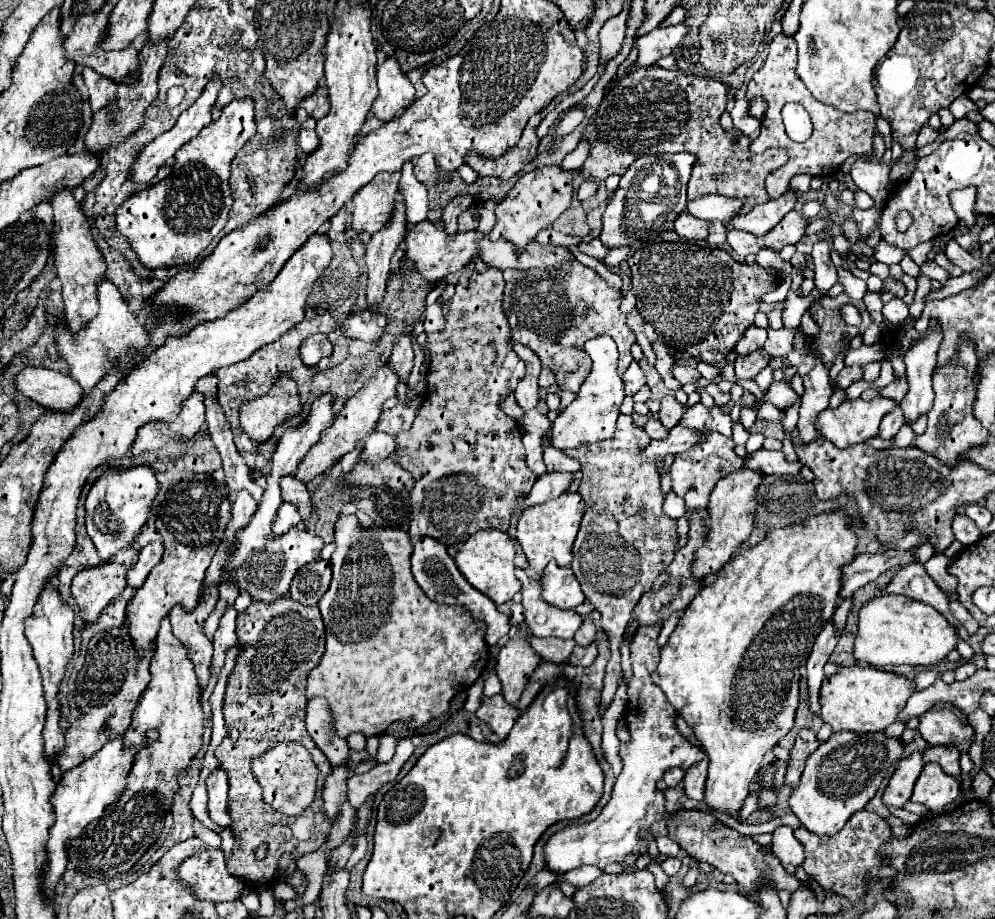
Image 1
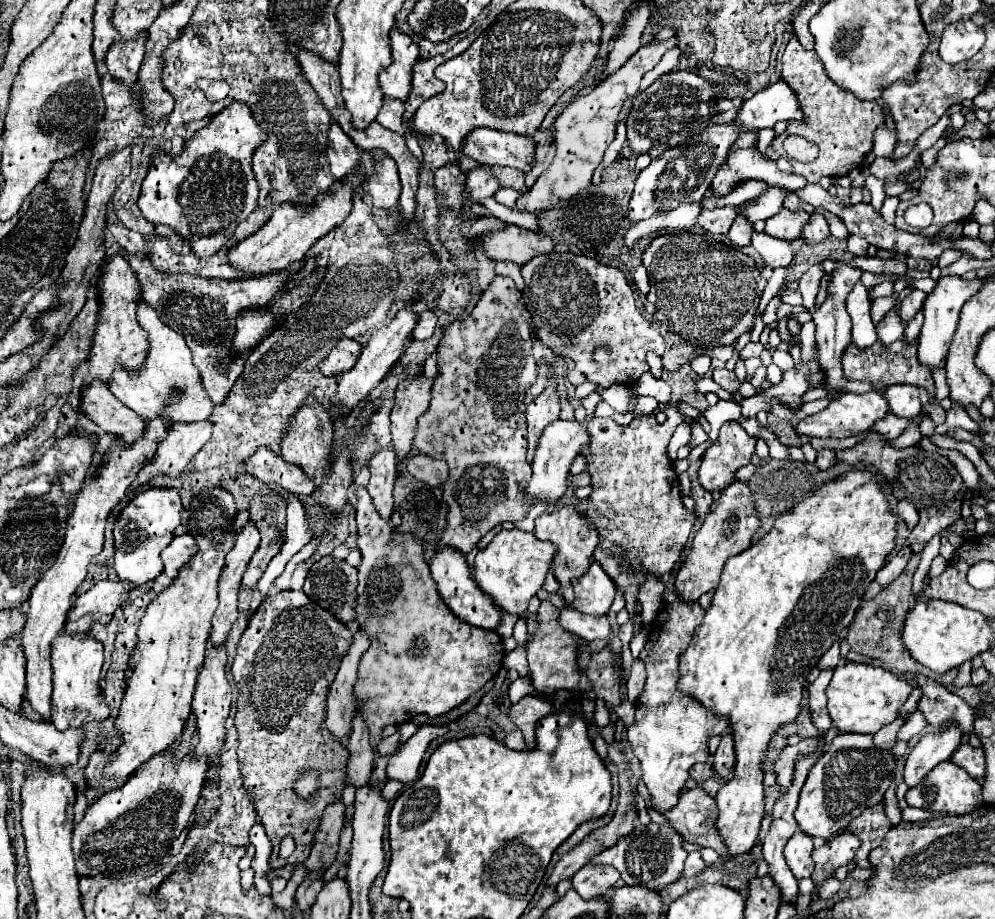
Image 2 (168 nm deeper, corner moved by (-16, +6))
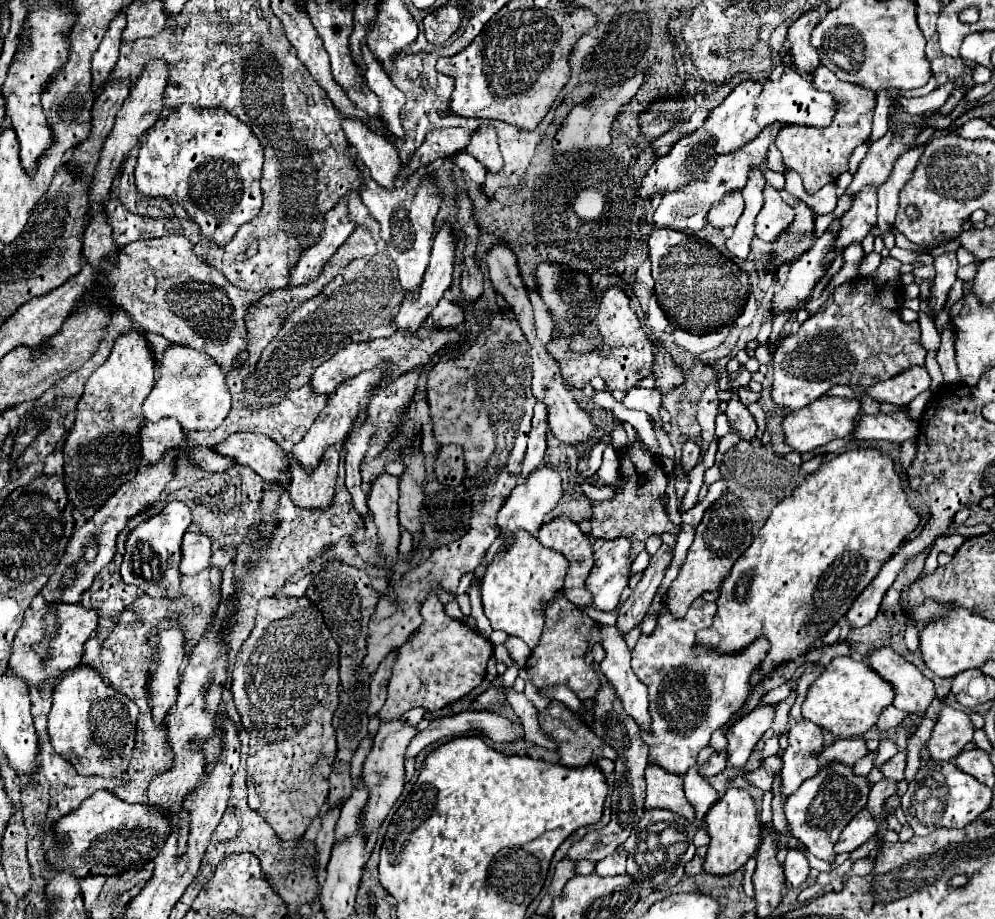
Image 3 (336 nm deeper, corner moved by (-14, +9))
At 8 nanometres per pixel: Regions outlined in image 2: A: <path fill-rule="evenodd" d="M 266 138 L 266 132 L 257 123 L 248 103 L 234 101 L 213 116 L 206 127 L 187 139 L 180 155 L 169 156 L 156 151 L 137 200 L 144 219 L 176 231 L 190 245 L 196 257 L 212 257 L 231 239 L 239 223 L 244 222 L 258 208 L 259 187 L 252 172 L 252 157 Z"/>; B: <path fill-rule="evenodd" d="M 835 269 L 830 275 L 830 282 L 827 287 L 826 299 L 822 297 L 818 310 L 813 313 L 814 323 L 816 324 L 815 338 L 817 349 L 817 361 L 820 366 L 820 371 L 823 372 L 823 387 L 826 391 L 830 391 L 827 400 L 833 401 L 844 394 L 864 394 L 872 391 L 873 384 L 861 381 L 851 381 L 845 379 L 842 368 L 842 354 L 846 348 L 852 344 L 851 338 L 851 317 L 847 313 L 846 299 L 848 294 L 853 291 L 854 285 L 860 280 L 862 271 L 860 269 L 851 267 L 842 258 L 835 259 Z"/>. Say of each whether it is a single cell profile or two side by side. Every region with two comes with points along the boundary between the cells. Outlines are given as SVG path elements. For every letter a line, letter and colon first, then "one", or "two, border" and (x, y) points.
A: one
B: one

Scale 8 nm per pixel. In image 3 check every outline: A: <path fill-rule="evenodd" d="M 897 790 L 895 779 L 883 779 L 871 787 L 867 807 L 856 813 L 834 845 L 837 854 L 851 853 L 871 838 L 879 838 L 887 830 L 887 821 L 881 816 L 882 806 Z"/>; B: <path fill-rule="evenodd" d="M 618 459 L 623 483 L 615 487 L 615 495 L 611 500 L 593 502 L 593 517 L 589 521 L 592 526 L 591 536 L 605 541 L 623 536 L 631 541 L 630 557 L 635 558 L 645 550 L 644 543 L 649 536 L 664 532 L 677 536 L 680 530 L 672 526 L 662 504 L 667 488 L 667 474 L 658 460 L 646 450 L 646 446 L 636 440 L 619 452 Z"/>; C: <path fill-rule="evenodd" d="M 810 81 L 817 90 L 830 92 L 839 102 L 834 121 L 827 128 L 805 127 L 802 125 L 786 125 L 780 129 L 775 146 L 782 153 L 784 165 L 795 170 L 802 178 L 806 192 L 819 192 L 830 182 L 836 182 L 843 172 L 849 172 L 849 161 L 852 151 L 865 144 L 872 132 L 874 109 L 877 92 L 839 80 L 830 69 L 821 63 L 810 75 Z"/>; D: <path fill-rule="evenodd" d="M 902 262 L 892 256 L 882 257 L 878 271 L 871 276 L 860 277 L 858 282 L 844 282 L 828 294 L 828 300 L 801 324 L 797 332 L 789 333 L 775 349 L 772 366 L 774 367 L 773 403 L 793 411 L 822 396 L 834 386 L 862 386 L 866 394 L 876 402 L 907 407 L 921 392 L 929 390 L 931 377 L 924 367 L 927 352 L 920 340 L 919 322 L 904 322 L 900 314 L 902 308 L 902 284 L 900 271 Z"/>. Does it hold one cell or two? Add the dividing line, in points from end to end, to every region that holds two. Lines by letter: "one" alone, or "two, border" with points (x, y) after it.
A: two, border (867, 807), (866, 809), (877, 823), (876, 836)
B: one
C: one
D: two, border (923, 367), (915, 364), (892, 377), (874, 383), (866, 389)

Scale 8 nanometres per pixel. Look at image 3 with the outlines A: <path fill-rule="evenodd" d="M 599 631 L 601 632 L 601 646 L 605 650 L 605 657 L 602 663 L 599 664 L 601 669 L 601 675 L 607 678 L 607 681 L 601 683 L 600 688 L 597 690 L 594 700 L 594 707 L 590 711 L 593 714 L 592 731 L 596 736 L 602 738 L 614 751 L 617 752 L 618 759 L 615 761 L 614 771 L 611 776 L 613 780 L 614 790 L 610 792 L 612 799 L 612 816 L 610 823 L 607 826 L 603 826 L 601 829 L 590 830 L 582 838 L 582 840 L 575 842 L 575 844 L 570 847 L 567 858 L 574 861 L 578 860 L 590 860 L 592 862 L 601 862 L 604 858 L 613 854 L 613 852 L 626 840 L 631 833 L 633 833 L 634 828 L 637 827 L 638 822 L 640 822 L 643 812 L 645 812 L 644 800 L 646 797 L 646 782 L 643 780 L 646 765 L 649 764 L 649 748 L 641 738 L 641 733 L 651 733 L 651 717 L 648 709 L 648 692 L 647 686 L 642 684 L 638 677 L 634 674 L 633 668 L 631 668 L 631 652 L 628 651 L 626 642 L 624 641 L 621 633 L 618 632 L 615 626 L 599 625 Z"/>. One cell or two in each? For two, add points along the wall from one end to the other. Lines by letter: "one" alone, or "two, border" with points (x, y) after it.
A: two, border (607, 681), (613, 686), (621, 699), (625, 711), (638, 725), (641, 732)

